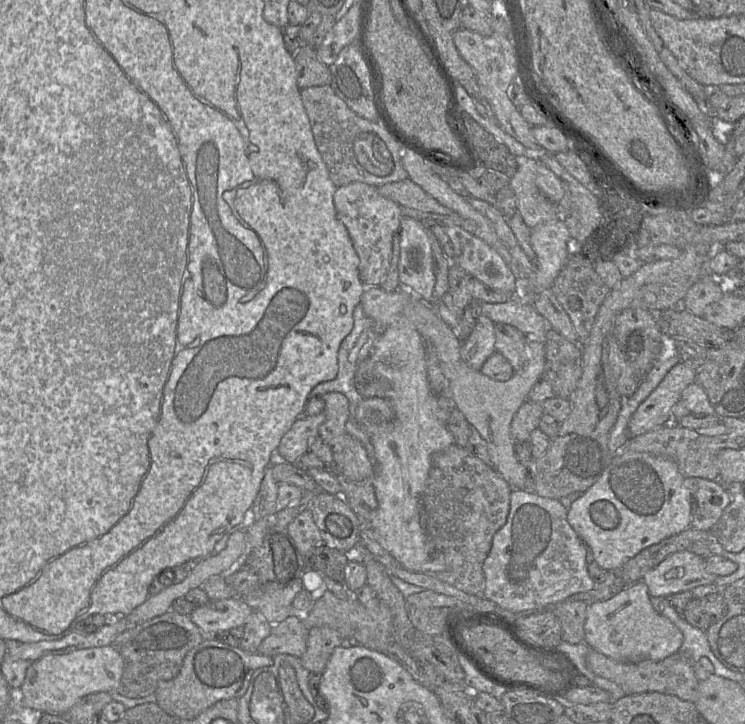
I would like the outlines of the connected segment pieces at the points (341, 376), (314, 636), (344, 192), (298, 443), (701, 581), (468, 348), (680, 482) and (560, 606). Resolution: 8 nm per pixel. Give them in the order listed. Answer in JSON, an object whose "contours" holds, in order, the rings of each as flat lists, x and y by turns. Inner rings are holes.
{"contours":[[[361,303,358,304,353,311,353,328,351,332,342,341,338,350,338,374,335,379,317,384,308,394,308,399,315,396,323,396,329,392,339,392,346,396,349,401,349,419,346,422,346,431,352,437,361,442,366,449,370,450,370,437,367,432,361,428,354,420,354,411,357,405,367,398,363,398,355,388,354,377,361,361,369,356,370,348,374,341,380,335,377,332,376,325,365,315]],[[323,626,308,632,305,653,299,658,302,666,311,673,322,674,333,650,346,643,334,629]],[[351,182,337,187,333,197,337,218,346,227,359,257,359,277,365,287,379,287,385,280,392,256,393,236,399,232,402,219,398,204,380,195,377,187]],[[321,412,314,416,302,416,296,419,291,428,283,435,276,450,280,460,295,463,306,452,313,438,319,436,319,427,325,421]],[[689,549,675,552,645,573,645,582,651,597,665,597,712,584,720,577,709,573,705,559]],[[480,315,470,336,462,342,461,357,473,370,480,370,483,363,495,352,496,324]],[[622,448,604,469,599,480,567,510,567,521,587,545,598,565,618,571,639,552,691,526,691,494,677,464,668,458]],[[565,600,553,606,552,611,561,624,563,641,570,644,585,642,587,607,588,603,582,600]]]}

